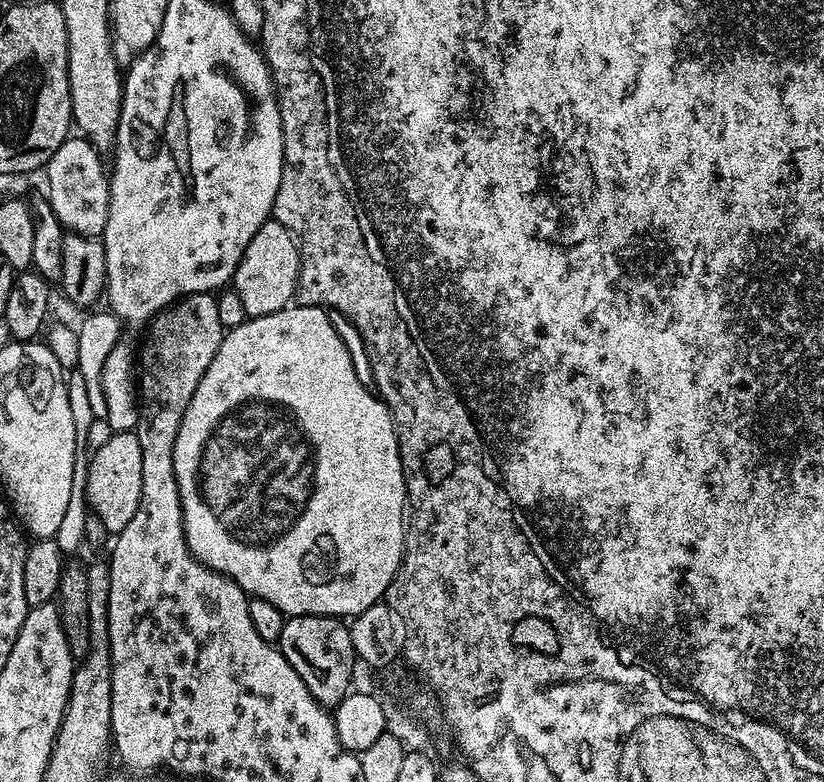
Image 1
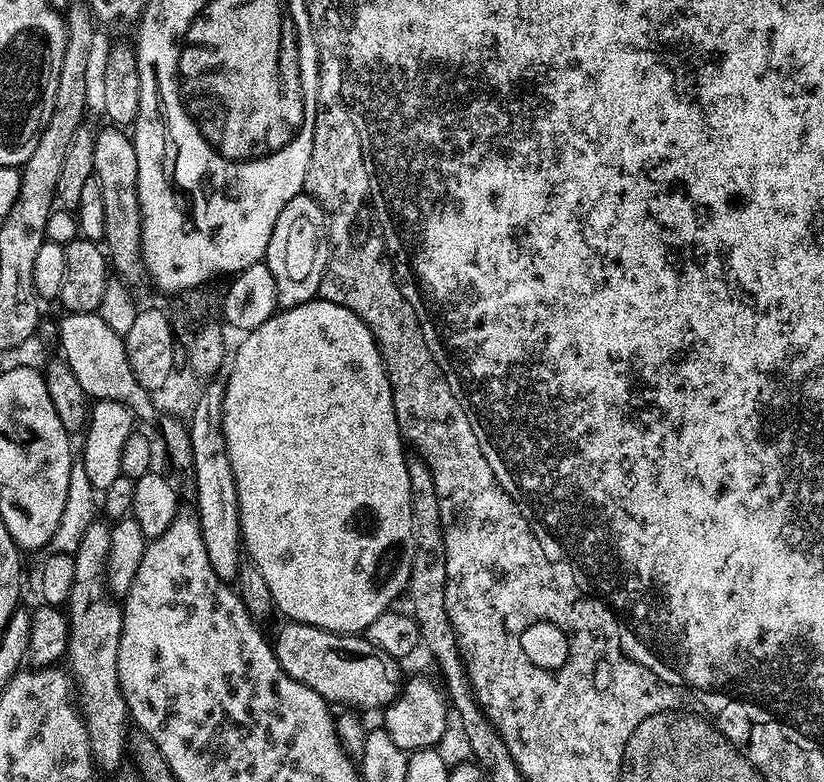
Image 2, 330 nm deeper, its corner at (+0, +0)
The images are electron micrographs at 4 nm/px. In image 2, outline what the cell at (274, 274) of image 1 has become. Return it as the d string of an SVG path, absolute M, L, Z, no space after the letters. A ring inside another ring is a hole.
M301 194L290 198L286 206L282 206L282 214L278 214L278 222L274 222L274 230L270 234L270 246L266 246L266 254L263 263L267 264L270 274L274 278L276 287L276 302L281 309L293 308L299 304L305 304L308 300L317 299L320 291L320 282L326 274L330 245L326 231L325 214L320 209L317 200L313 200L307 194Z

